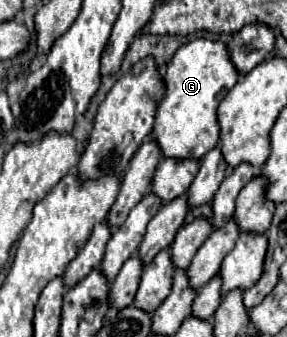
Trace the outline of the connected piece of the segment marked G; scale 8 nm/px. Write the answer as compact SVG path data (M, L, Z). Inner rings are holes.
M197 38L181 46L171 58L165 72L165 98L157 106L153 138L167 158L201 160L217 146L219 122L217 106L239 80L239 72L231 62L229 48L219 38Z

